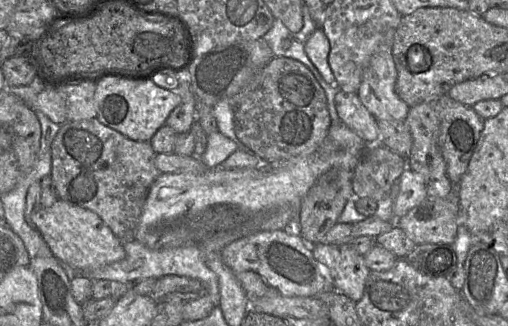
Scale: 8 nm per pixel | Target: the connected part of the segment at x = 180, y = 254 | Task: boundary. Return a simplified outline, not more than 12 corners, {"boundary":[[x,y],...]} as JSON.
{"boundary":[[123,242],[125,257],[85,274],[131,282],[178,275],[203,283],[219,306],[217,275],[197,246],[150,249]]}

